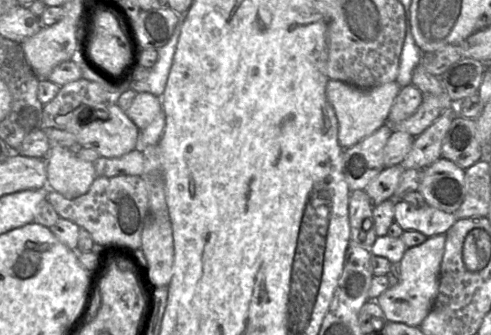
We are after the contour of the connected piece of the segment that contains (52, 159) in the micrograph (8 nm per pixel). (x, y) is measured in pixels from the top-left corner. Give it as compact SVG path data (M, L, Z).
M52 145L44 158L47 167L47 187L65 198L85 194L97 174L94 164L80 159L70 149Z

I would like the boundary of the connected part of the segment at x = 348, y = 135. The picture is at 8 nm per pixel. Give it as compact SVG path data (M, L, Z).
M329 79L326 84L326 96L338 120L338 141L340 146L343 149L349 148L382 126L387 121L391 106L400 89L401 87L396 81L371 89L362 89L339 80Z

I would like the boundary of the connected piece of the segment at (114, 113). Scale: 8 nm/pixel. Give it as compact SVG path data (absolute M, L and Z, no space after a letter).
M111 103L104 118L82 123L76 138L83 148L95 150L100 157L115 158L135 149L139 132L117 103Z

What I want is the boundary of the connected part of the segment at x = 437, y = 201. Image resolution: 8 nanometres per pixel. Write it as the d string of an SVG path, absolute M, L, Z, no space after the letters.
M440 157L422 169L422 180L417 191L427 205L445 212L455 212L465 196L465 169Z

